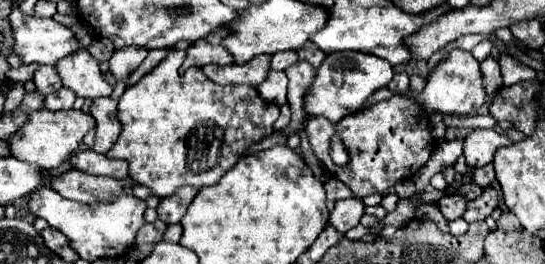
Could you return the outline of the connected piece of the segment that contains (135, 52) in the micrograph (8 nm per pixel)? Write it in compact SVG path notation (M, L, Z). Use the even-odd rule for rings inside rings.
M129 46L129 48L117 50L109 60L109 72L117 80L127 82L131 72L145 60L145 56L147 56L147 50L139 48L139 46Z

